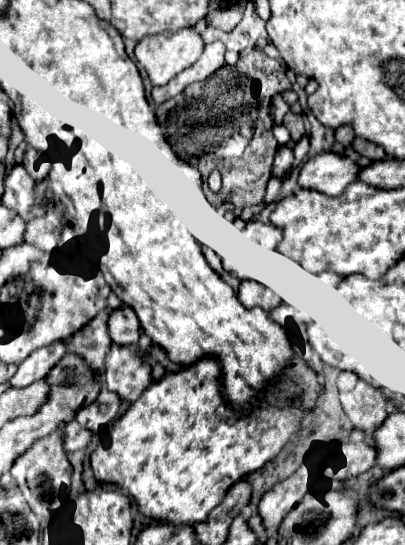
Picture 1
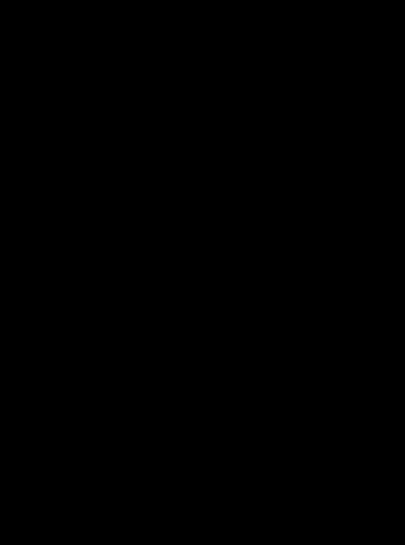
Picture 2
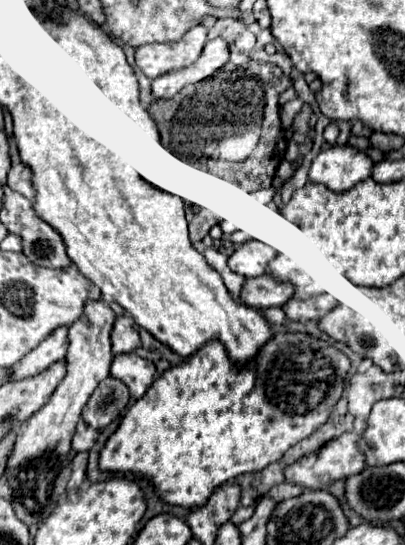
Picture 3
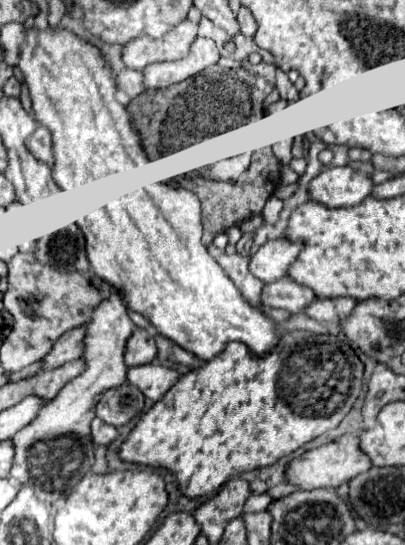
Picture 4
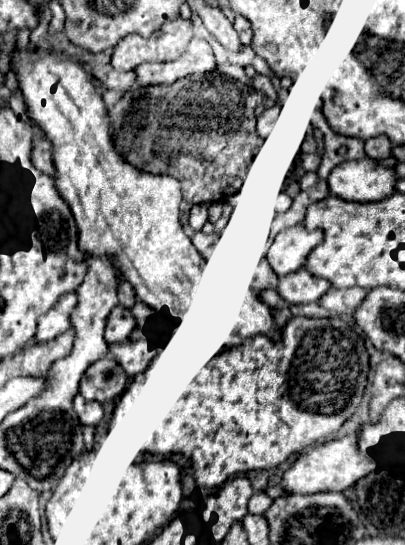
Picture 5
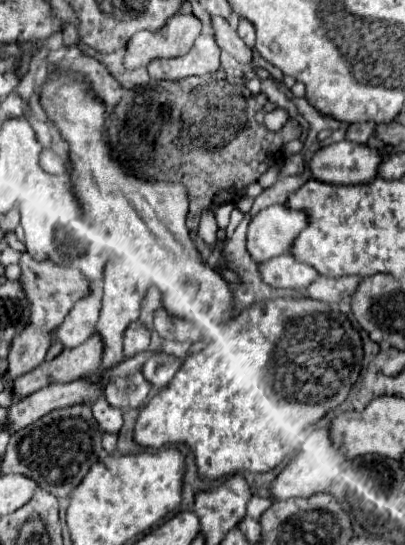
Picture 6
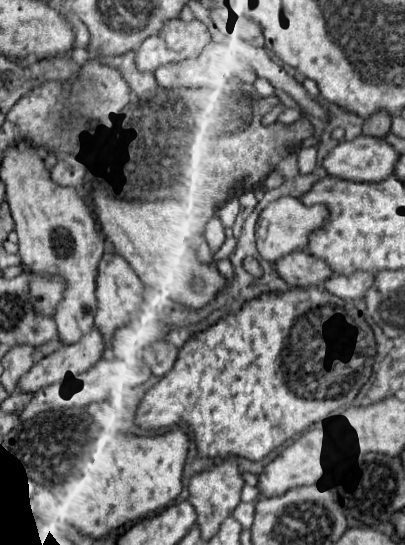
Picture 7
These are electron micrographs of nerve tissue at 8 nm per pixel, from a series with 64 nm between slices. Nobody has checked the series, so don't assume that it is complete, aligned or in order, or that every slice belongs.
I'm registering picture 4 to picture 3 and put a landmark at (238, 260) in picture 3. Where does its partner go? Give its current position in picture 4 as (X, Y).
(255, 265)

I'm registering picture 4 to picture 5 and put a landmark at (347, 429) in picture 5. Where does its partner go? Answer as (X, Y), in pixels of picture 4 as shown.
(340, 432)

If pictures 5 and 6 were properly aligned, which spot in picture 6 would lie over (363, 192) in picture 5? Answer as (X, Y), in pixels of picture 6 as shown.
(338, 177)

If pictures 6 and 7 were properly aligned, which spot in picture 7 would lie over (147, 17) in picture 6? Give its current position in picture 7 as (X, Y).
(151, 29)

